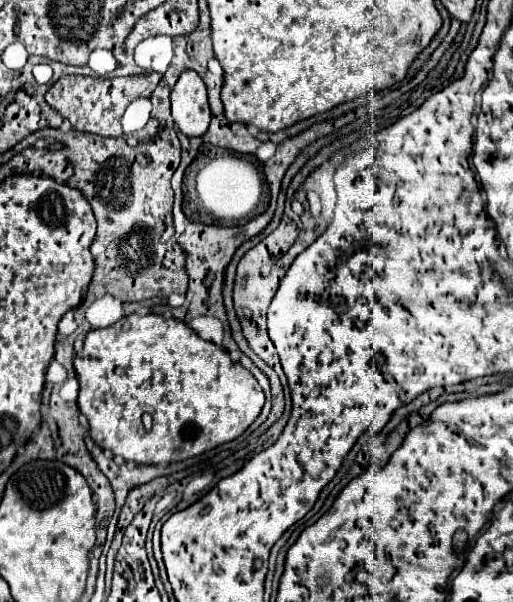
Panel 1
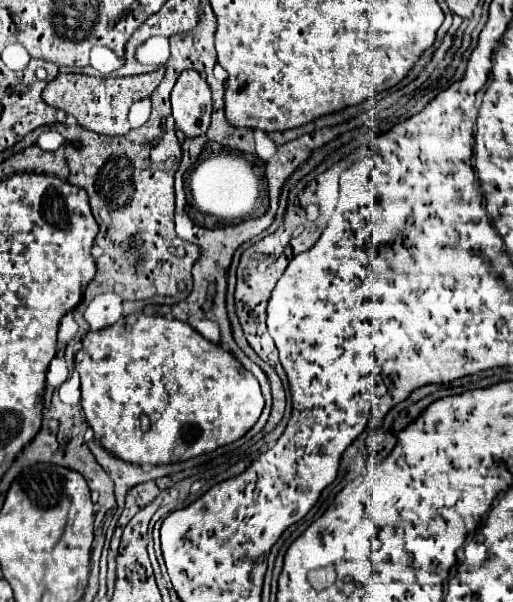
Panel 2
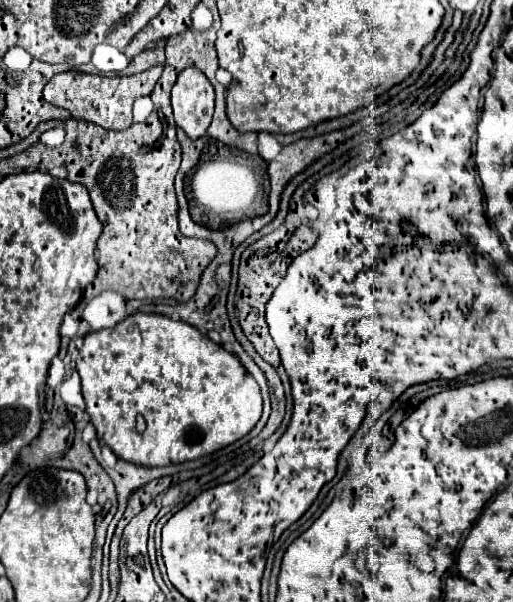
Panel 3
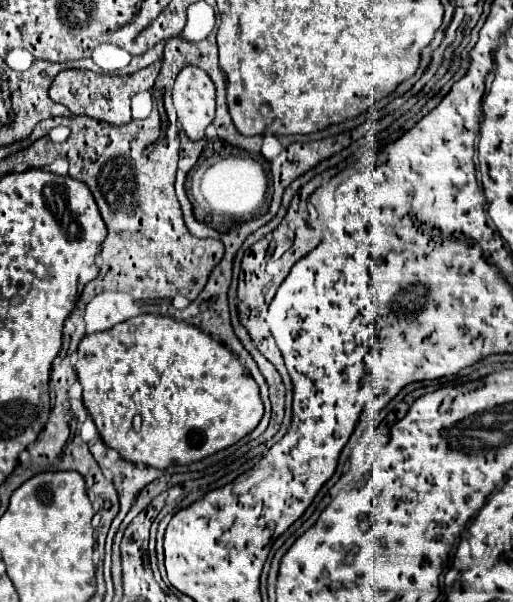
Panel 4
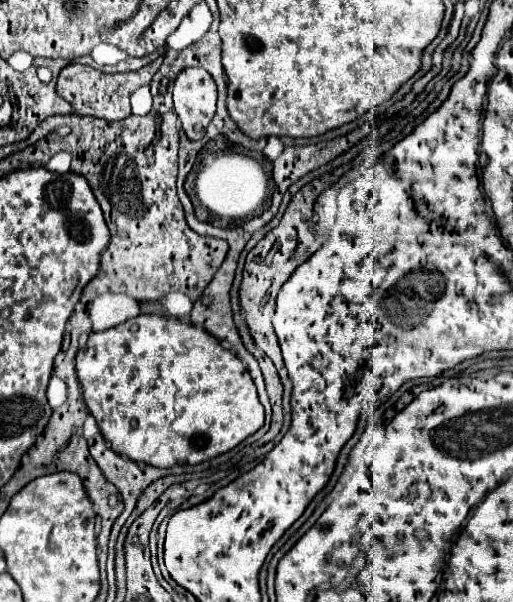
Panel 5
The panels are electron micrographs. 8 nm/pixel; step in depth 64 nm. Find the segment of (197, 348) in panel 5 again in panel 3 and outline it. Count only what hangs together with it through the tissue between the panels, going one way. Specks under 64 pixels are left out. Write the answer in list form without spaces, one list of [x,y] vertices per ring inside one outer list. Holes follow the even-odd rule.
[[[136,312],[132,316],[128,316],[126,320],[122,320],[120,324],[116,324],[114,328],[106,328],[100,332],[90,332],[82,338],[82,346],[78,350],[78,358],[76,358],[76,372],[82,380],[82,394],[84,394],[84,402],[86,402],[86,412],[90,416],[90,422],[96,426],[98,432],[98,440],[106,446],[112,448],[112,452],[132,464],[142,464],[142,466],[168,466],[168,464],[180,464],[180,462],[188,462],[188,460],[196,460],[200,456],[212,454],[220,448],[226,448],[228,444],[234,444],[236,440],[240,440],[242,436],[246,436],[256,422],[262,416],[262,394],[260,394],[260,386],[256,384],[256,380],[252,380],[252,376],[248,376],[246,368],[242,366],[242,362],[238,360],[238,356],[232,356],[230,352],[226,352],[220,344],[212,342],[204,332],[200,332],[198,328],[184,324],[182,320],[172,320],[168,316],[160,316],[160,314],[142,314]],[[142,414],[146,420],[146,430],[140,434],[136,432],[136,416]]]

